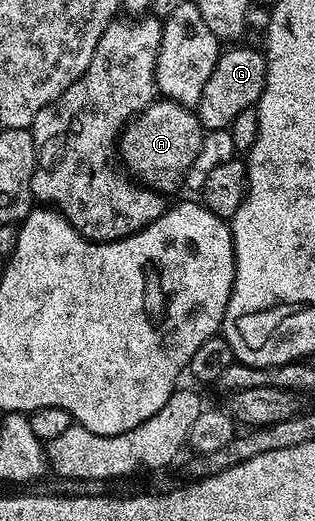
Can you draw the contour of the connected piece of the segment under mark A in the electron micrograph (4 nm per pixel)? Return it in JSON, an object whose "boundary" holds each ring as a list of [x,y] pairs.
{"boundary":[[[158,98],[122,129],[116,152],[129,175],[155,192],[171,194],[185,185],[188,170],[192,170],[196,154],[200,154],[203,135],[204,129],[195,109]]]}

